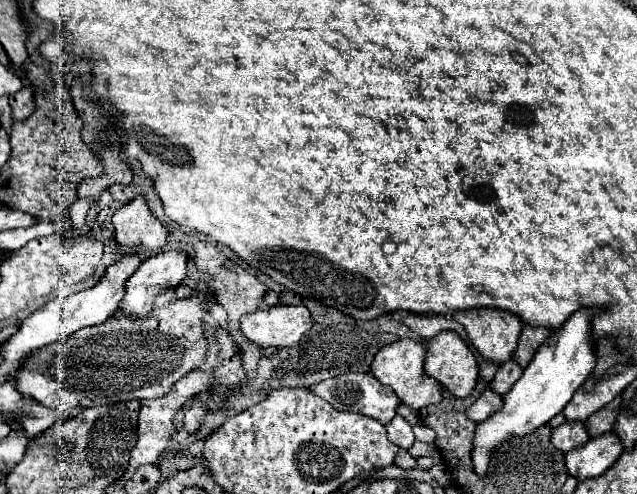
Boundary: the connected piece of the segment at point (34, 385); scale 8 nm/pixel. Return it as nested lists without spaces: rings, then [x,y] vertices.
[[[195,298],[175,300],[171,304],[153,308],[145,320],[129,320],[129,316],[121,316],[119,308],[105,324],[81,328],[81,332],[75,332],[69,340],[65,340],[65,344],[51,344],[45,348],[45,352],[37,352],[37,356],[25,364],[25,372],[17,376],[17,388],[21,394],[31,394],[31,398],[37,402],[59,410],[161,398],[181,376],[203,364],[203,356],[207,352],[207,342],[201,330],[203,316],[205,308]]]

